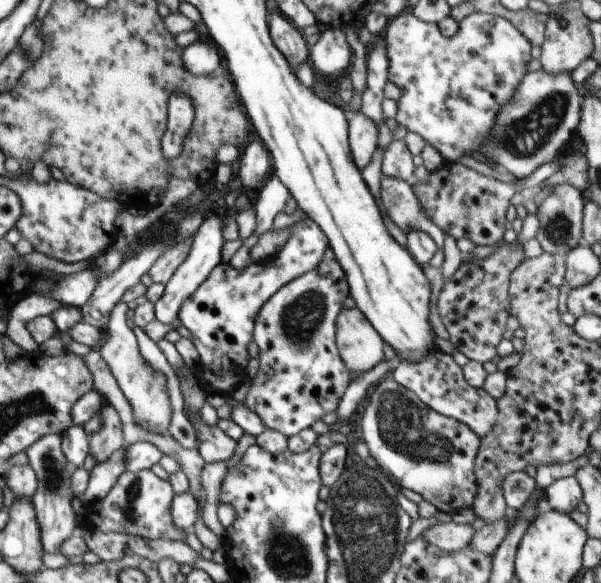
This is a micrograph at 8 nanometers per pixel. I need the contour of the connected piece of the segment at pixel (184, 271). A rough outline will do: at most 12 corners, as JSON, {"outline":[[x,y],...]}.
{"outline":[[205,217],[154,304],[167,325],[221,263],[223,217]]}

